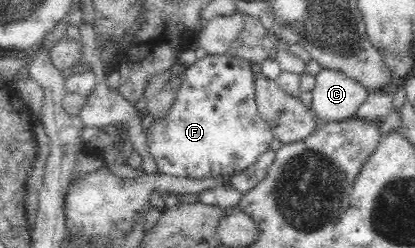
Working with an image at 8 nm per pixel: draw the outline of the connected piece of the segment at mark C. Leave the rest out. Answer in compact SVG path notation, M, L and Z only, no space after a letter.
M325 68L315 75L312 110L324 123L356 115L370 91L357 80L335 68Z

